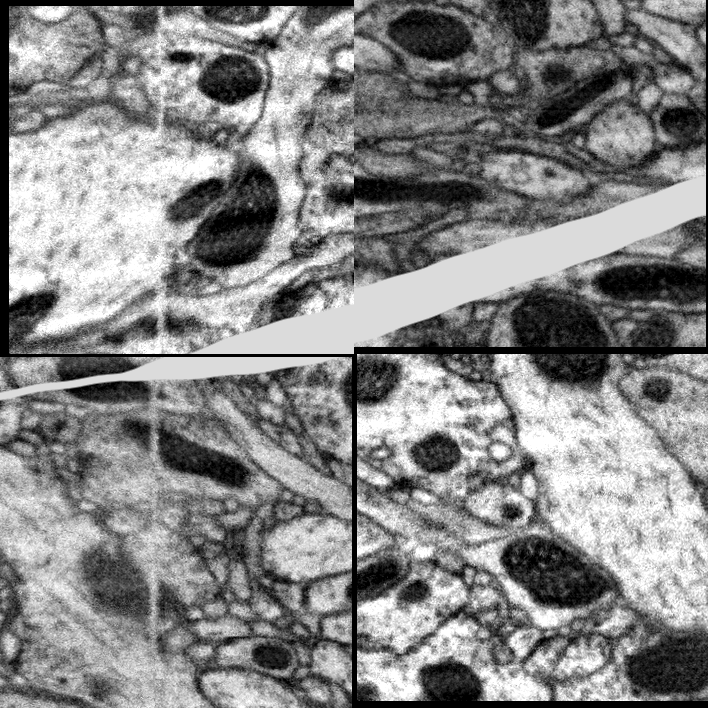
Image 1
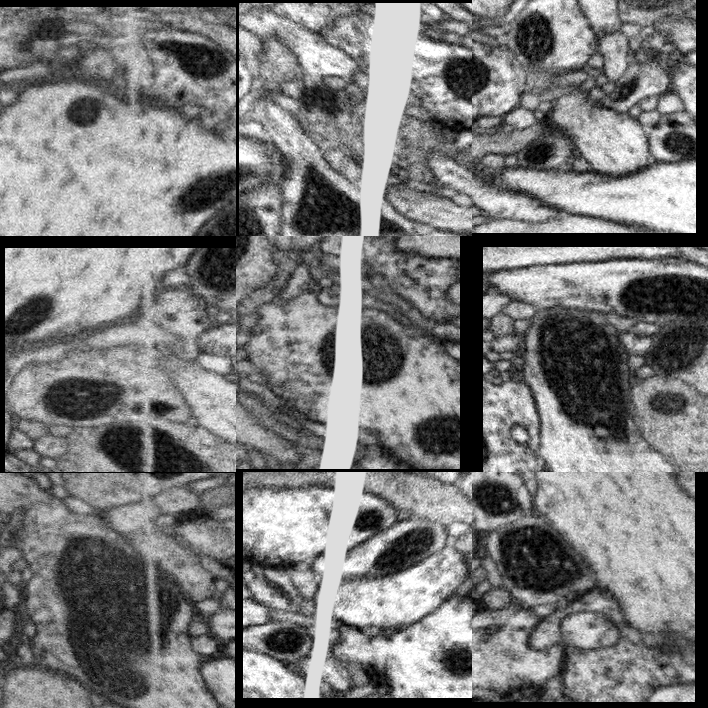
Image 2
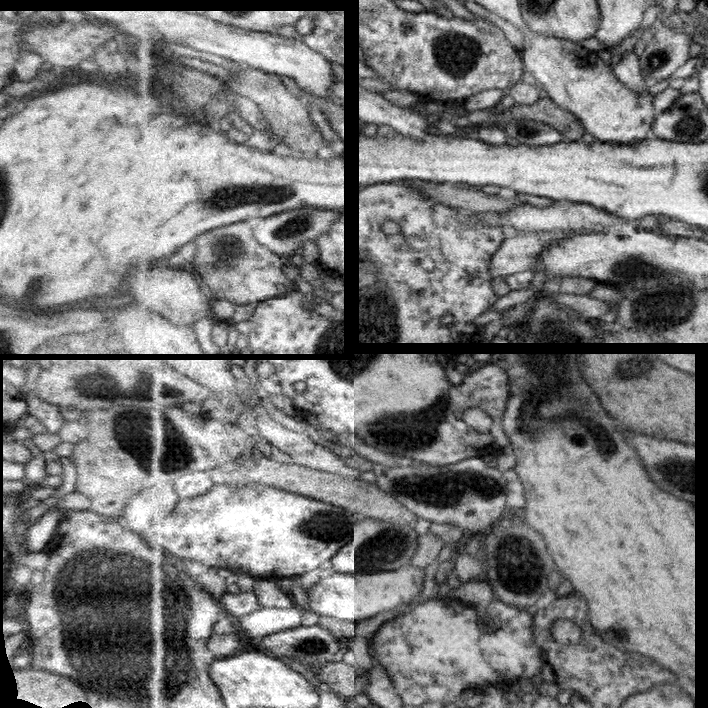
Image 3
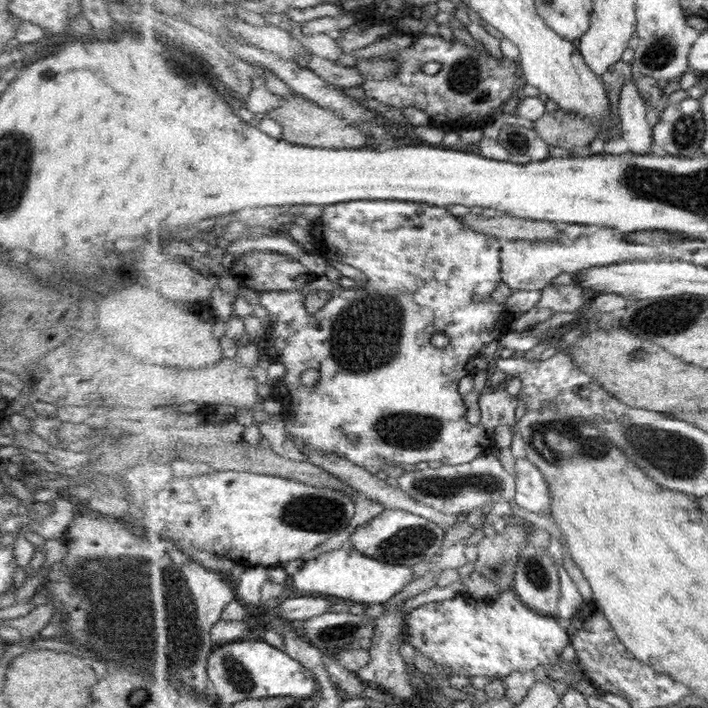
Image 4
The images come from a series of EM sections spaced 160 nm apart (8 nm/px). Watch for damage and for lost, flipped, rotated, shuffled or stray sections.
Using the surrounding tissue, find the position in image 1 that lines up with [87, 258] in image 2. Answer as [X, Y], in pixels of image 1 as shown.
[103, 237]

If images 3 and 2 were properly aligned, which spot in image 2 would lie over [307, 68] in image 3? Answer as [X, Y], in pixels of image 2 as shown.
[303, 45]

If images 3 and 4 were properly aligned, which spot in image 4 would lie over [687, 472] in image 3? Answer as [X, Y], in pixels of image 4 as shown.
[687, 459]

